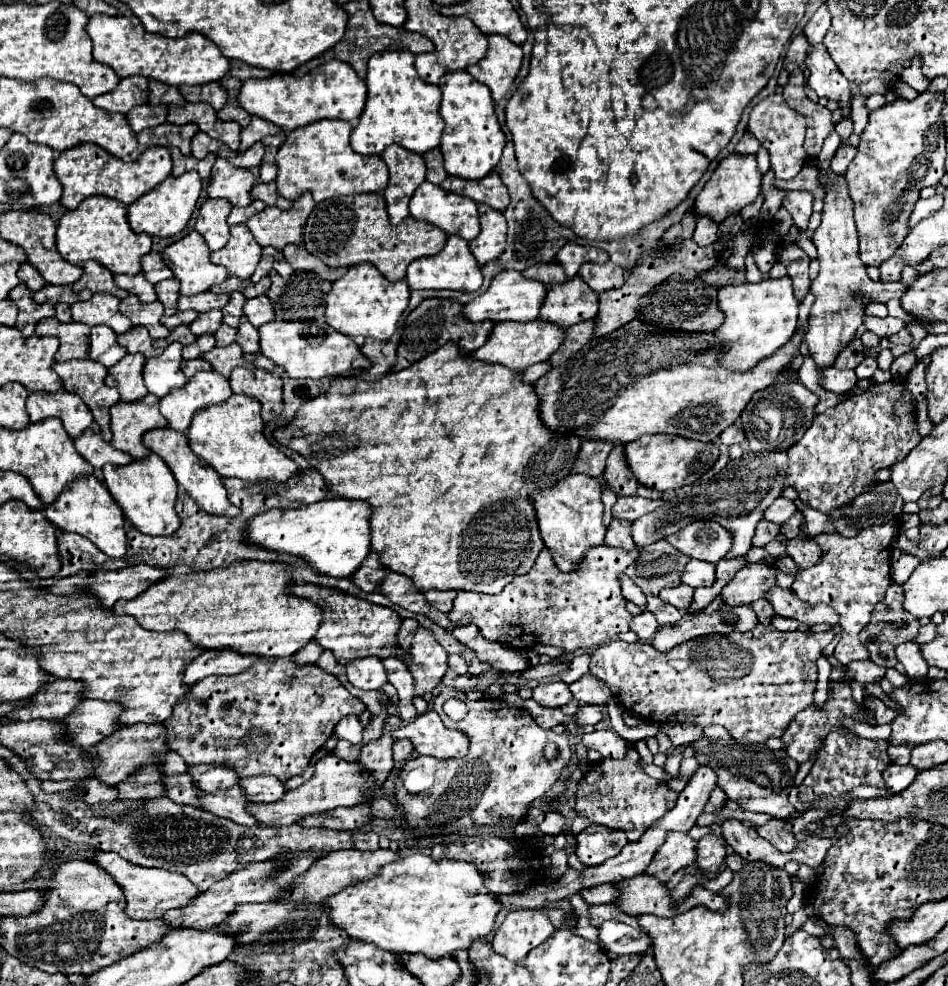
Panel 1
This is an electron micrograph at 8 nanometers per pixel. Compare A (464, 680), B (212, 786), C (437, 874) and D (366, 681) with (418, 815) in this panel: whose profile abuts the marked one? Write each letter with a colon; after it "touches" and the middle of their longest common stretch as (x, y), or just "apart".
A: touches (456, 689)
B: apart
C: apart
D: apart

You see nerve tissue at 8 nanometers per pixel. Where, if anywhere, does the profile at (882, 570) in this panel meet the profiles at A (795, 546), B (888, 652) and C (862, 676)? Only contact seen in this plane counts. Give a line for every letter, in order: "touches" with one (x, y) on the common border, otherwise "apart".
A: touches (819, 554)
B: touches (869, 621)
C: touches (857, 659)

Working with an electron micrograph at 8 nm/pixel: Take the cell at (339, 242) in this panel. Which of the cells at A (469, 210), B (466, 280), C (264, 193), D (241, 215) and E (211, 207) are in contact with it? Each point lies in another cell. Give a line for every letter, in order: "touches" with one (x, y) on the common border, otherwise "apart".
A: touches (429, 223)
B: touches (424, 256)
C: apart
D: apart
E: apart

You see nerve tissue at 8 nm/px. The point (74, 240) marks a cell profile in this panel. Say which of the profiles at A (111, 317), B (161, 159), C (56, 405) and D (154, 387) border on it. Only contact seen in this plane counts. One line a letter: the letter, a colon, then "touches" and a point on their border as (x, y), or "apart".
A: apart
B: touches (100, 195)
C: apart
D: apart

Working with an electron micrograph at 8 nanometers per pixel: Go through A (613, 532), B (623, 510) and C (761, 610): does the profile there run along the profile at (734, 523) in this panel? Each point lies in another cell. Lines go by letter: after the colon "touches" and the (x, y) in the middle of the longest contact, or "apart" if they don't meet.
A: touches (631, 534)
B: touches (651, 511)
C: apart

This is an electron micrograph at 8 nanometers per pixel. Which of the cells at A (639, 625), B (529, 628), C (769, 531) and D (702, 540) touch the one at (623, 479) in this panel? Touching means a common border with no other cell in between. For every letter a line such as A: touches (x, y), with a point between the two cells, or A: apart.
A: apart
B: apart
C: apart
D: apart

